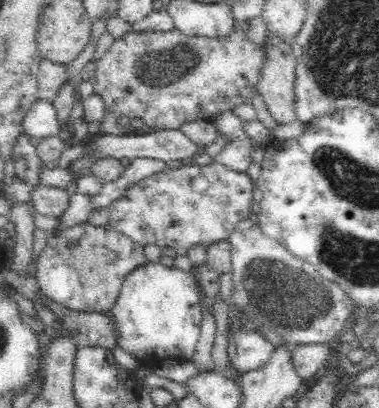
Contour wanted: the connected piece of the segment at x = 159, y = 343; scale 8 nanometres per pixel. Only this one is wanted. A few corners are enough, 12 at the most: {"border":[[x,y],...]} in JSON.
{"border":[[148,262],[112,309],[117,345],[148,367],[192,357],[191,272]]}

